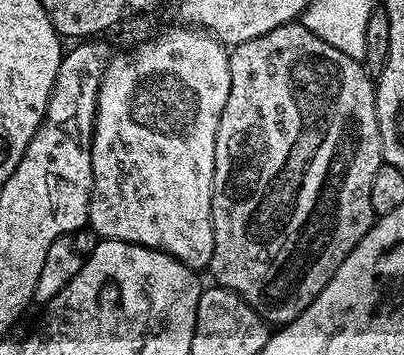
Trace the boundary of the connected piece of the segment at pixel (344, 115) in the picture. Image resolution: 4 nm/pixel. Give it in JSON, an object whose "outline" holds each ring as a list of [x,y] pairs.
{"outline":[[[299,21],[288,22],[285,26],[278,26],[254,38],[246,40],[242,45],[235,47],[228,55],[228,63],[230,64],[230,74],[232,76],[232,83],[230,84],[230,96],[226,100],[226,108],[222,112],[222,120],[220,127],[216,133],[216,167],[214,168],[214,188],[212,189],[212,231],[214,232],[214,252],[212,253],[212,261],[210,263],[210,271],[214,277],[215,285],[223,286],[226,290],[232,290],[237,294],[243,302],[250,304],[250,308],[254,308],[254,312],[258,312],[258,316],[263,318],[265,322],[271,324],[273,327],[279,328],[287,326],[288,323],[293,322],[295,318],[300,316],[300,313],[309,306],[313,300],[323,292],[328,281],[334,276],[334,272],[338,272],[338,268],[342,264],[342,260],[346,260],[346,256],[350,256],[350,252],[354,252],[354,248],[366,236],[366,232],[370,232],[370,228],[375,223],[378,217],[377,203],[374,201],[374,191],[376,188],[376,178],[380,175],[382,167],[385,165],[384,159],[384,142],[382,131],[380,128],[380,120],[382,117],[381,111],[376,111],[378,107],[378,90],[374,85],[374,78],[364,71],[364,62],[346,56],[346,52],[342,52],[338,48],[334,48],[326,40],[322,40],[318,36],[314,36],[312,30],[301,26]]]}

